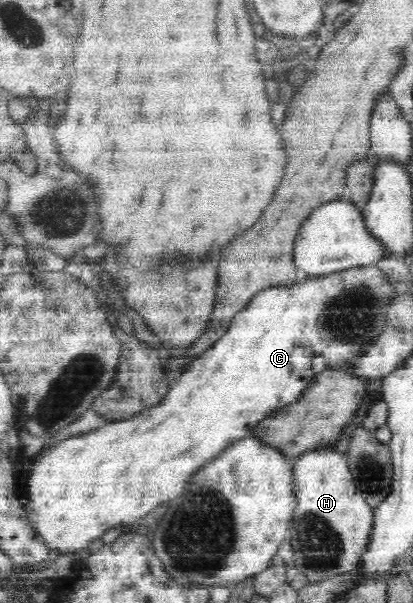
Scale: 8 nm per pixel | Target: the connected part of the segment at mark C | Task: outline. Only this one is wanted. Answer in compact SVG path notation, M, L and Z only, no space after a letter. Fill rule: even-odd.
M368 262L368 264L360 264L360 266L348 266L342 270L332 270L316 275L306 275L306 278L297 278L297 282L292 285L277 285L261 289L246 302L244 308L236 312L226 334L212 348L208 348L208 352L204 352L202 356L198 356L190 364L184 364L186 370L173 376L172 382L168 386L168 394L164 394L164 398L158 406L146 406L126 420L102 424L97 430L88 432L88 434L63 440L59 445L46 447L45 451L41 451L40 456L28 473L28 499L31 502L31 509L27 512L27 517L32 521L34 528L46 541L50 549L56 549L61 553L72 552L73 554L80 549L89 547L91 542L95 541L98 536L102 536L110 528L142 521L148 512L152 512L152 509L160 506L160 504L179 498L187 488L191 476L209 460L224 452L224 449L228 448L234 441L251 436L254 427L261 420L272 415L274 410L280 410L282 406L292 404L302 397L309 384L312 384L320 372L330 369L344 369L353 372L355 360L363 355L380 335L393 328L388 322L388 315L390 304L397 295L394 284L390 282L388 275L376 262Z

